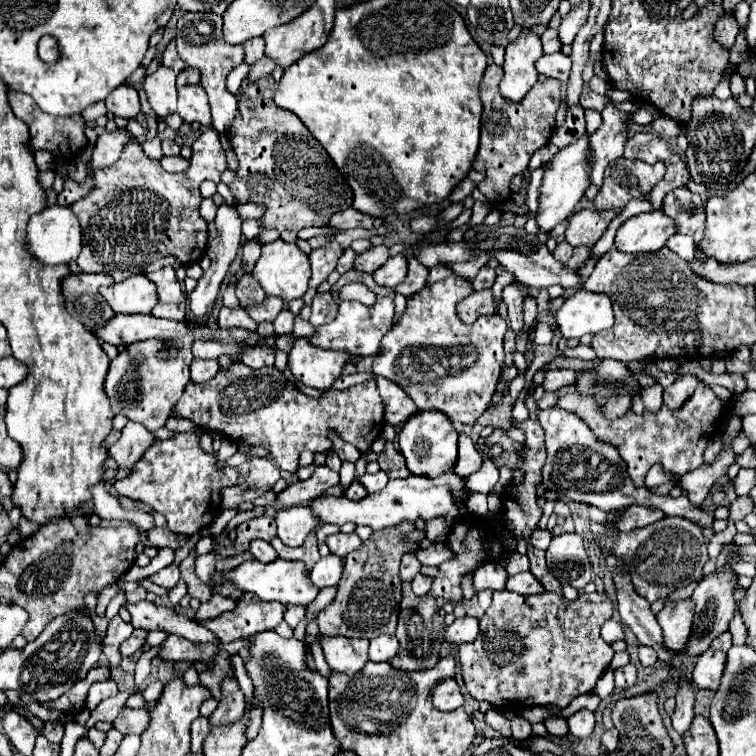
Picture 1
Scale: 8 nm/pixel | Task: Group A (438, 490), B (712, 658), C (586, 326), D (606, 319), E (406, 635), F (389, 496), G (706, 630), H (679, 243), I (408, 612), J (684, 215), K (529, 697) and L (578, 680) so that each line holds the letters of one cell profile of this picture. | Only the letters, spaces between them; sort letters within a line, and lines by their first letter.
A F
B
C D
E I
G
H
J
K L

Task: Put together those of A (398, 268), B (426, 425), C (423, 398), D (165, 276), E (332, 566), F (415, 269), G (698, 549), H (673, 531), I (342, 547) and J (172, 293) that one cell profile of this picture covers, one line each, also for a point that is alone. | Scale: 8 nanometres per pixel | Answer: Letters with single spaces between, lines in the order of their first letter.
A
B
C
D J
E
F
G H
I

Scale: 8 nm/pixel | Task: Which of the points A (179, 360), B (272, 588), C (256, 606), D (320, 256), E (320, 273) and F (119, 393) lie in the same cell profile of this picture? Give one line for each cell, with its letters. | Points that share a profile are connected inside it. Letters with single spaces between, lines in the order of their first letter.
A F
B
C
D E

